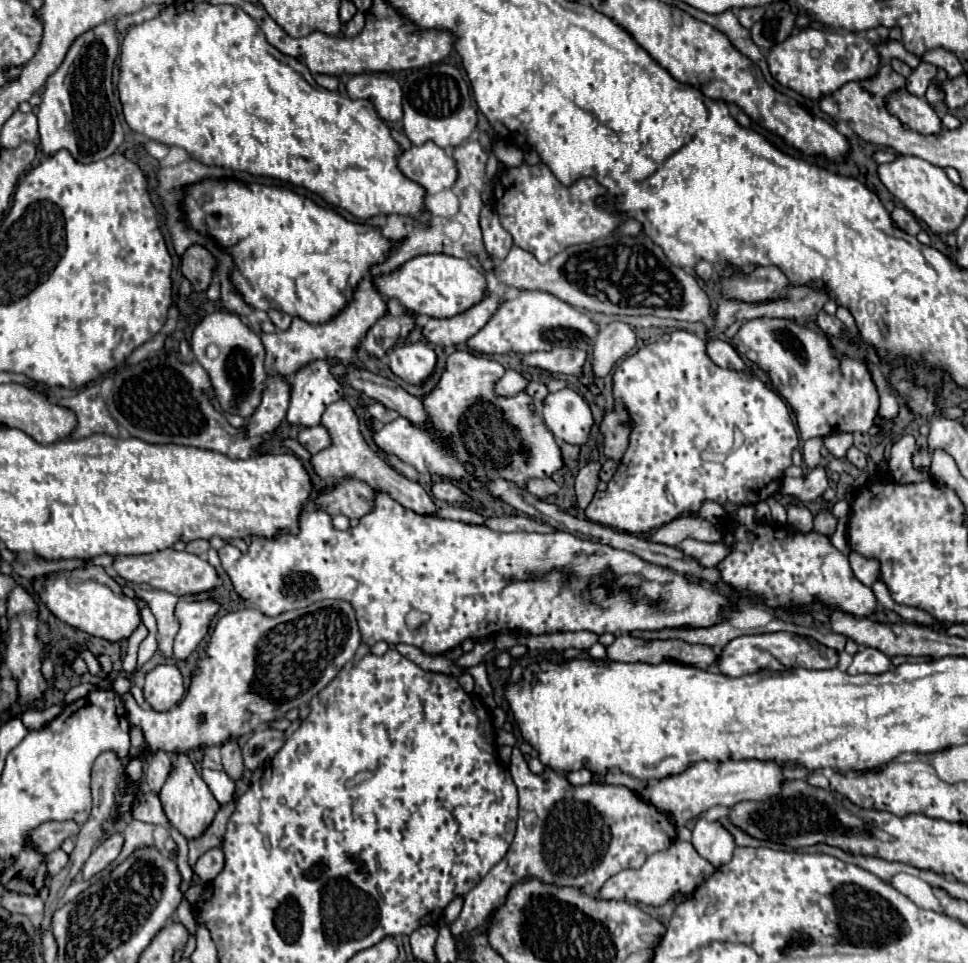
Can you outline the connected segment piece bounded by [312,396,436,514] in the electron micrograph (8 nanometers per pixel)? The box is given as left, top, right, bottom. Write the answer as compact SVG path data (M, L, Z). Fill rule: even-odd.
M342 396L340 400L336 400L334 404L330 404L326 408L320 424L328 430L330 440L332 440L332 444L328 448L324 448L312 456L312 466L320 478L332 478L332 480L356 478L356 480L366 482L372 490L388 494L390 498L400 502L404 508L410 508L416 514L434 514L436 512L436 504L432 502L432 498L424 492L424 488L418 482L408 480L406 476L398 474L392 466L388 466L380 456L376 456L370 450L370 446L366 444L366 440L360 432L360 420L358 420L352 404L346 400L346 396Z

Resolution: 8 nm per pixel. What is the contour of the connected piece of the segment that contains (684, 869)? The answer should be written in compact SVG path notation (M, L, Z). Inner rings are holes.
M676 840L668 850L652 854L640 870L622 870L606 880L606 884L598 890L600 900L626 900L626 902L642 902L652 906L662 906L672 900L672 894L684 890L684 894L692 894L716 868L704 860L690 842Z

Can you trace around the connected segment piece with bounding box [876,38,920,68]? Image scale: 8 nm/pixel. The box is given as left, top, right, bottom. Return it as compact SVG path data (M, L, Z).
M888 38L888 40L880 42L880 44L876 46L876 50L878 50L882 62L890 62L892 58L898 58L898 60L906 62L910 68L916 68L916 66L920 64L920 58L914 56L914 54L910 54L910 52L902 46L902 42L898 42L898 40L890 40L890 38Z

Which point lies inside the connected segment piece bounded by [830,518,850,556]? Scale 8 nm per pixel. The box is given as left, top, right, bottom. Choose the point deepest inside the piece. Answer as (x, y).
(839, 539)

